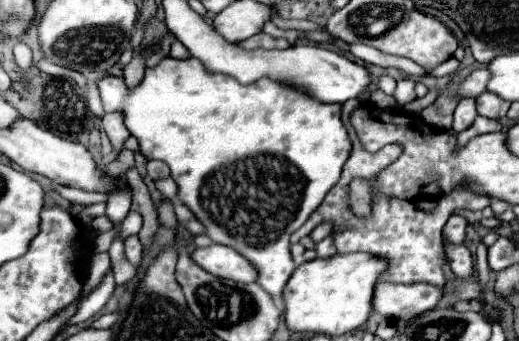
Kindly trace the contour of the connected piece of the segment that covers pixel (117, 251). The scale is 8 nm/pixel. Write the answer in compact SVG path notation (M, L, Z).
M120 236L114 238L108 254L110 254L110 260L112 260L112 274L114 274L116 284L126 284L128 280L132 280L134 274L136 274L136 268L128 262L128 258L124 254L124 242L122 242Z

